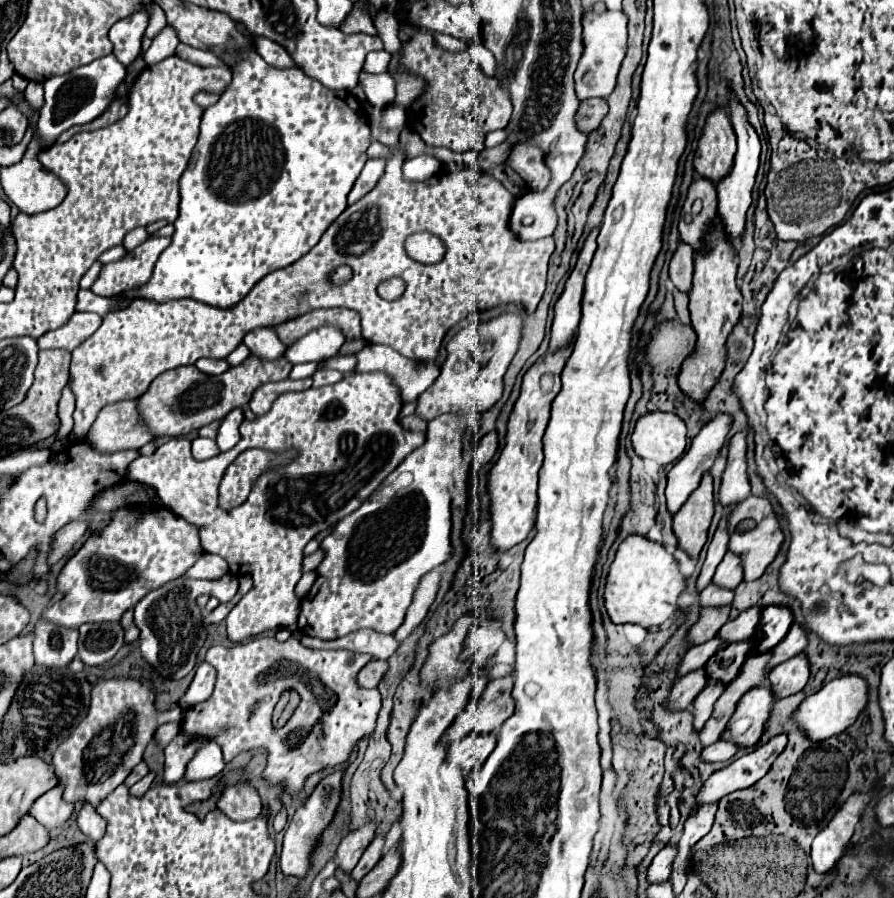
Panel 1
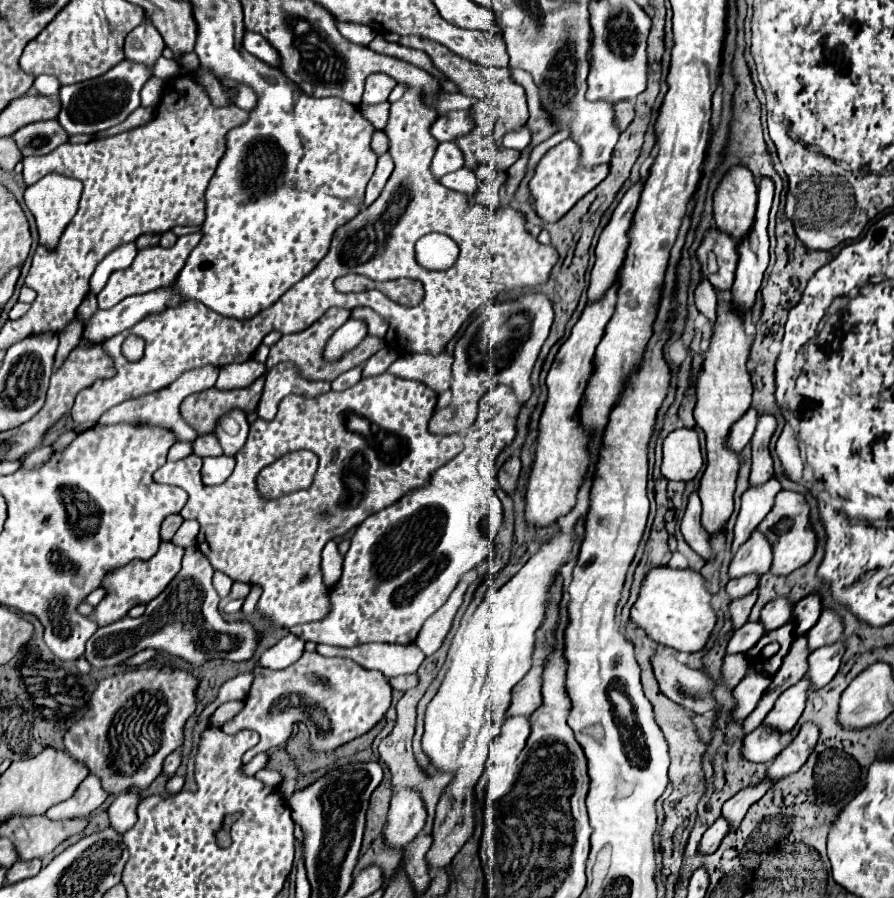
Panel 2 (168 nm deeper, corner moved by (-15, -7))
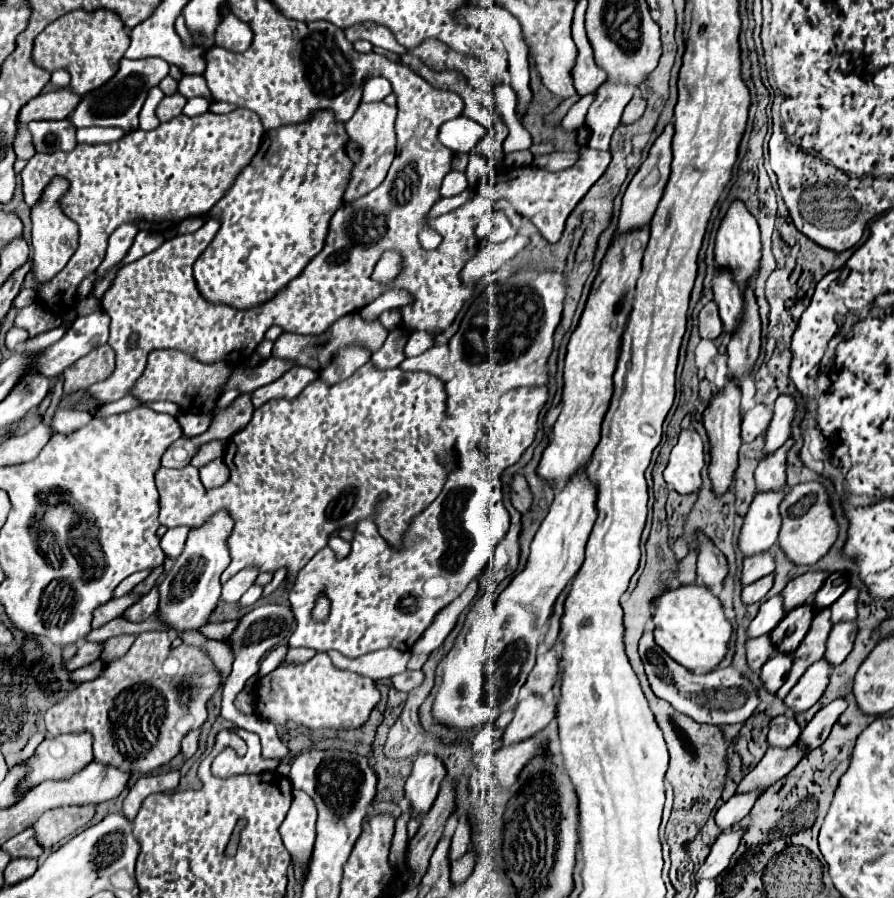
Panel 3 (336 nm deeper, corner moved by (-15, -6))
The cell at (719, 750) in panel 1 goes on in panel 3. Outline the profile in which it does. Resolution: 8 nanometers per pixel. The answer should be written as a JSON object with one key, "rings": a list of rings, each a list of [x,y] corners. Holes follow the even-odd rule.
{"rings":[[[780,715],[770,723],[768,743],[772,747],[790,747],[798,741],[798,735],[800,735],[800,725],[796,723],[796,719]]]}

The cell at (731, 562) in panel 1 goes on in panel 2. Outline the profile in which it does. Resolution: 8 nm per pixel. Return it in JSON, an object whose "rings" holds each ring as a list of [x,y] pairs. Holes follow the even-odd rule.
{"rings":[[[754,530],[750,540],[744,544],[744,548],[740,548],[736,552],[736,556],[732,558],[728,576],[730,578],[740,578],[740,576],[748,576],[748,574],[762,576],[764,572],[770,570],[770,564],[772,564],[770,544],[768,544],[766,536],[762,536],[758,530]]]}

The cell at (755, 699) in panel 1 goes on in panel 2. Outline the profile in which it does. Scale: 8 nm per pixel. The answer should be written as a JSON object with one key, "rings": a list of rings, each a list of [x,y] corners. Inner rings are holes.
{"rings":[[[806,678],[790,686],[784,694],[778,696],[772,712],[768,712],[768,716],[764,718],[764,724],[768,724],[768,728],[780,728],[780,732],[790,732],[796,726],[800,714],[804,712],[808,690],[810,682]]]}

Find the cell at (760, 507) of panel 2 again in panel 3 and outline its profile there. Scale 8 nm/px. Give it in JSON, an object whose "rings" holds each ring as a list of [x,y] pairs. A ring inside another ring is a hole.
{"rings":[[[788,439],[780,449],[776,449],[772,455],[760,461],[756,469],[758,491],[780,489],[786,485],[786,455],[792,449],[792,445],[794,445],[794,439]]]}

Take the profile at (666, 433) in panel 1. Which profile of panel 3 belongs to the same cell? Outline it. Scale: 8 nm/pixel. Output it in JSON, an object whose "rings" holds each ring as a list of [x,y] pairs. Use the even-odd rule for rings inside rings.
{"rings":[[[694,427],[680,433],[678,443],[670,453],[664,469],[664,481],[680,495],[698,493],[702,487],[704,467],[704,441]]]}

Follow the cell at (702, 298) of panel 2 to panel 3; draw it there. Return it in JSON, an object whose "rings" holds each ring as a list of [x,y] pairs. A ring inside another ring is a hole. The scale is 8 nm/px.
{"rings":[[[706,303],[700,311],[700,337],[702,339],[716,339],[722,335],[722,321],[718,317],[716,303]]]}

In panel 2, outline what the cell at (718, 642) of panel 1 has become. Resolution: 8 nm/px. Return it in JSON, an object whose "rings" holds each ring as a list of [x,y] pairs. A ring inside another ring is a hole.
{"rings":[[[746,622],[740,630],[736,630],[726,646],[726,656],[736,652],[748,652],[760,638],[764,636],[764,628],[760,622]]]}

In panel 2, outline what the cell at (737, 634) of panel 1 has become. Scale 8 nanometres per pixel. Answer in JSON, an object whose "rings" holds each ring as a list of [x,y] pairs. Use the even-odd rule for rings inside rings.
{"rings":[[[776,598],[770,600],[764,608],[762,608],[762,616],[760,622],[764,624],[764,630],[776,630],[784,624],[788,624],[792,620],[792,604],[786,598]]]}

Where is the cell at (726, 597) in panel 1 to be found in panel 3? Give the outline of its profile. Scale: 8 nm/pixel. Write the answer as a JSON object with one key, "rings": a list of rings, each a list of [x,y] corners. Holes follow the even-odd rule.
{"rings":[[[770,551],[764,553],[756,553],[744,559],[744,569],[742,569],[742,585],[746,583],[754,583],[754,579],[760,579],[768,573],[774,571],[774,557]]]}

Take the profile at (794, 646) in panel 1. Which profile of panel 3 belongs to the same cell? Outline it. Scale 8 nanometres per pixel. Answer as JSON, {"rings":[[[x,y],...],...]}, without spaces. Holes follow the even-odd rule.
{"rings":[[[850,587],[830,609],[832,609],[832,623],[854,621],[856,619],[856,601],[858,601],[858,587]]]}

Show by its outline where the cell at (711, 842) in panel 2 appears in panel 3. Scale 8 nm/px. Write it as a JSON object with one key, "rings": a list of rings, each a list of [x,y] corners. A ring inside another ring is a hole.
{"rings":[[[748,791],[748,793],[740,793],[734,795],[730,801],[726,801],[718,811],[716,811],[716,823],[720,829],[730,829],[732,825],[740,823],[752,809],[752,805],[756,803],[756,799],[760,797],[760,791]]]}

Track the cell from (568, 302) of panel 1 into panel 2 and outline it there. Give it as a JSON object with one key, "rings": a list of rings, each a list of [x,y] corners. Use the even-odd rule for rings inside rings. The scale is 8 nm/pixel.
{"rings":[[[640,180],[638,184],[634,184],[626,194],[624,198],[620,200],[620,204],[616,206],[610,222],[606,224],[606,228],[602,230],[600,234],[600,240],[598,240],[598,246],[596,246],[596,262],[594,262],[594,268],[592,268],[592,274],[590,274],[590,286],[588,286],[588,304],[596,302],[596,300],[602,300],[604,298],[604,292],[616,282],[616,274],[620,270],[620,264],[624,260],[624,252],[628,248],[628,238],[626,238],[626,230],[632,222],[632,214],[636,210],[636,204],[638,204],[638,196],[640,196],[640,190],[642,190],[642,184],[644,180]]]}

